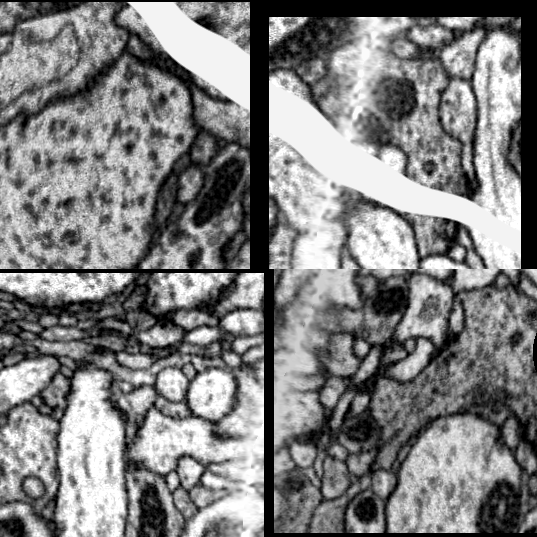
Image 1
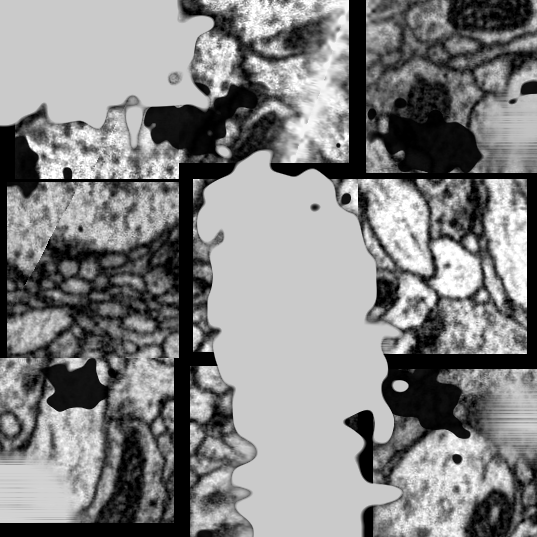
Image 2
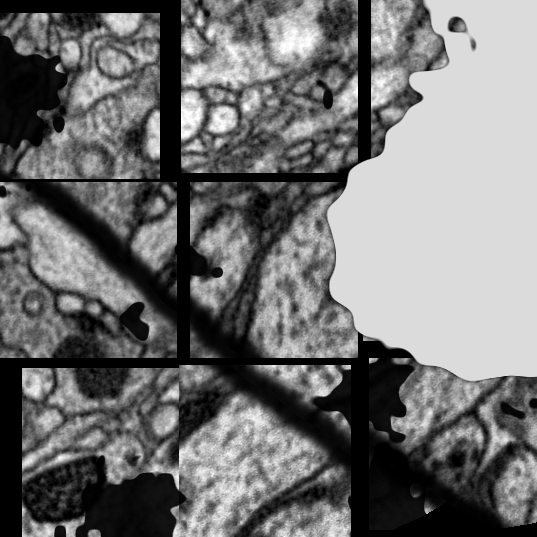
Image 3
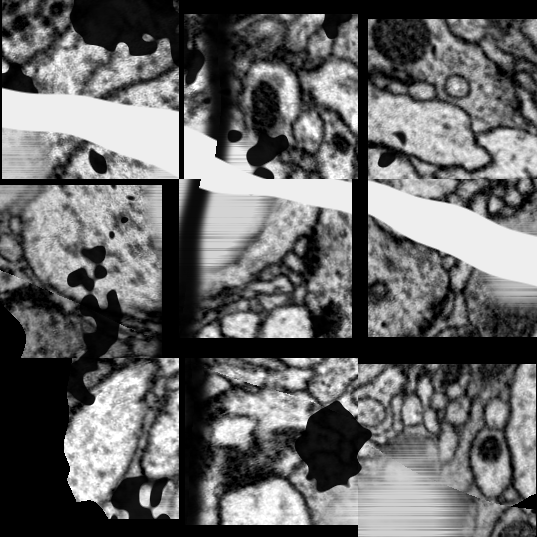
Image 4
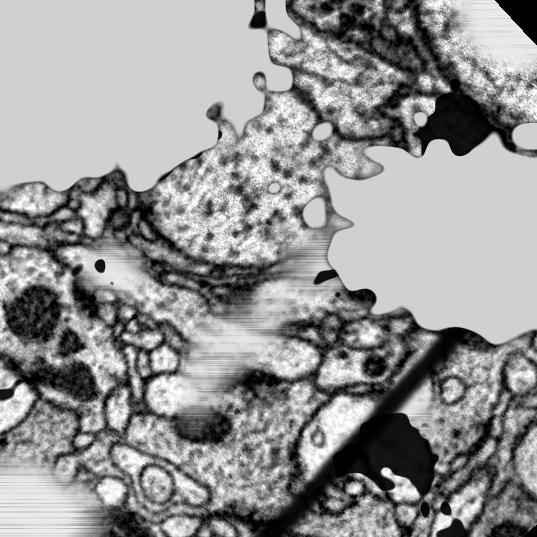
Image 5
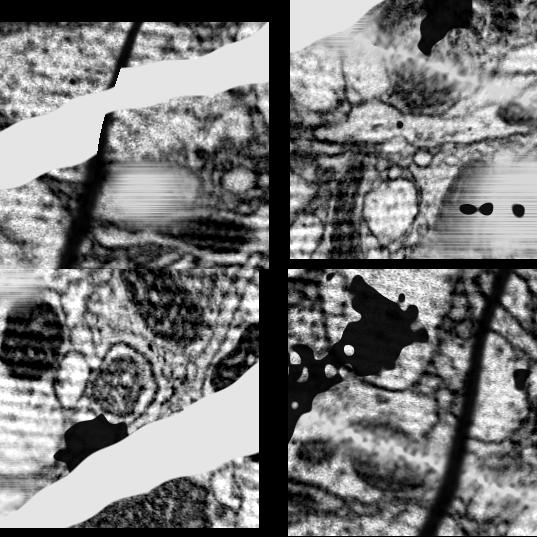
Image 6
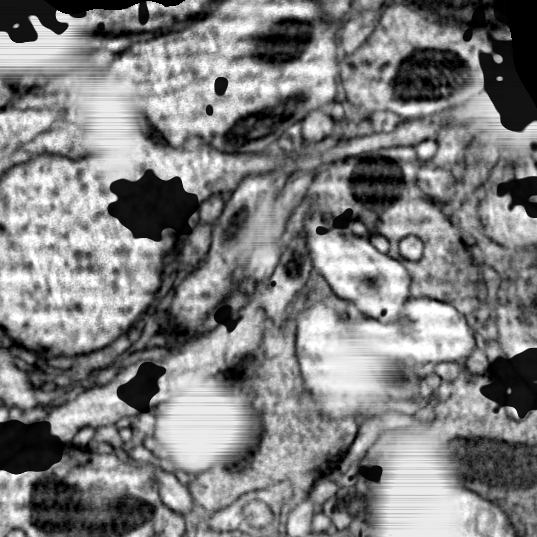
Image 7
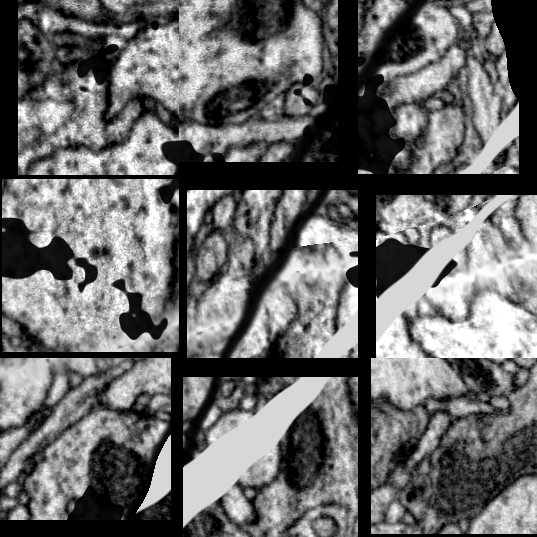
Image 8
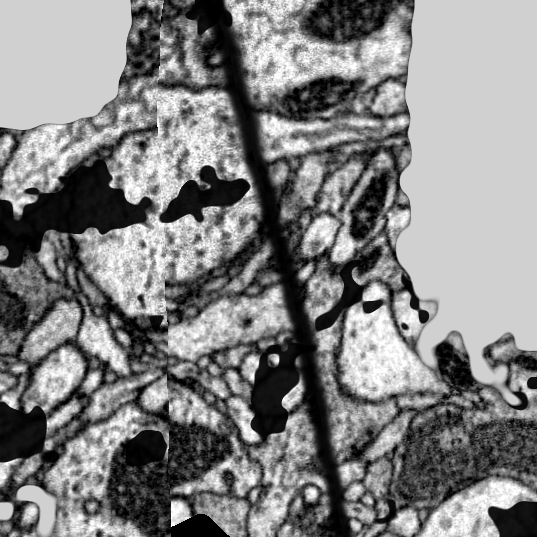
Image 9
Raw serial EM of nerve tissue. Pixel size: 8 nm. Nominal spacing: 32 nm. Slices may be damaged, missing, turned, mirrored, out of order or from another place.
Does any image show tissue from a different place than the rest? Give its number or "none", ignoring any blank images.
6

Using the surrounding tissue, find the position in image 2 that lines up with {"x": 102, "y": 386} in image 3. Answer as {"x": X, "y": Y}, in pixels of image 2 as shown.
{"x": 430, "y": 89}

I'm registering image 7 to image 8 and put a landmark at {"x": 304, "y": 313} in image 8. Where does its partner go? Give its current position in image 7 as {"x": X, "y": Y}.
{"x": 264, "y": 337}

